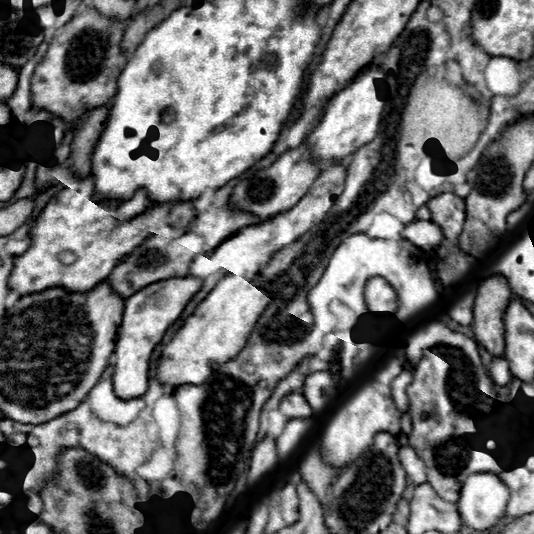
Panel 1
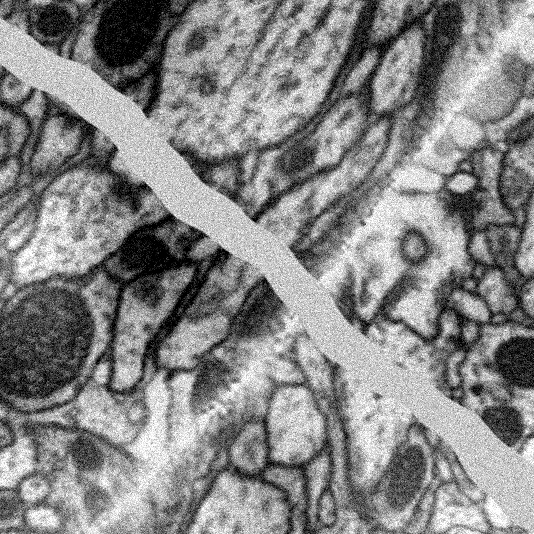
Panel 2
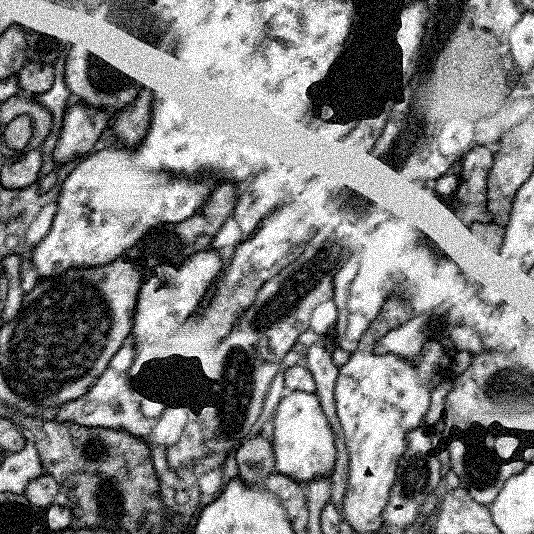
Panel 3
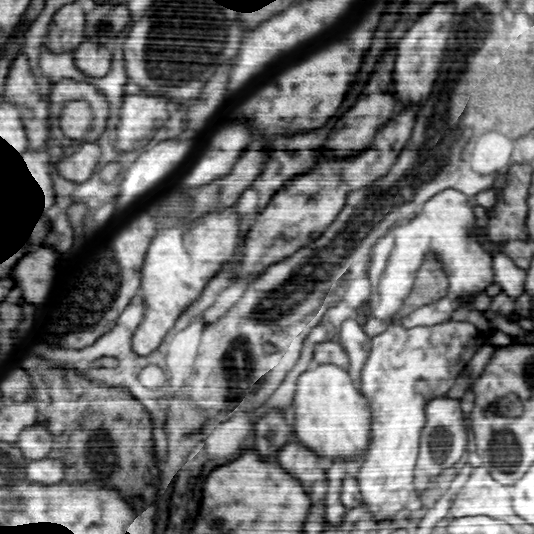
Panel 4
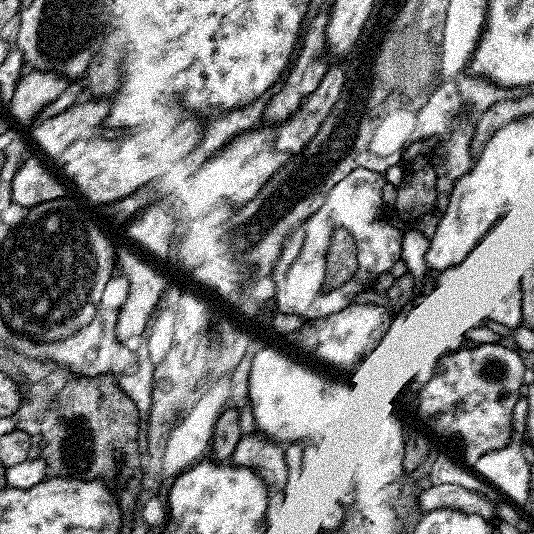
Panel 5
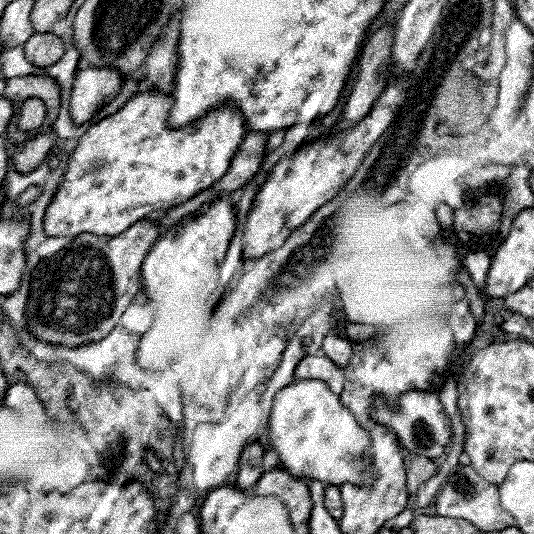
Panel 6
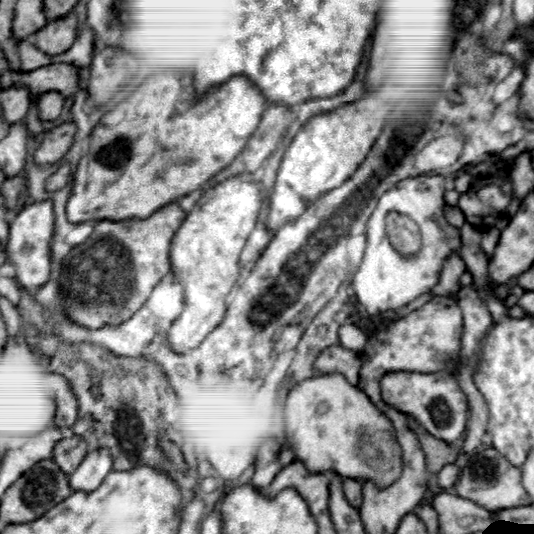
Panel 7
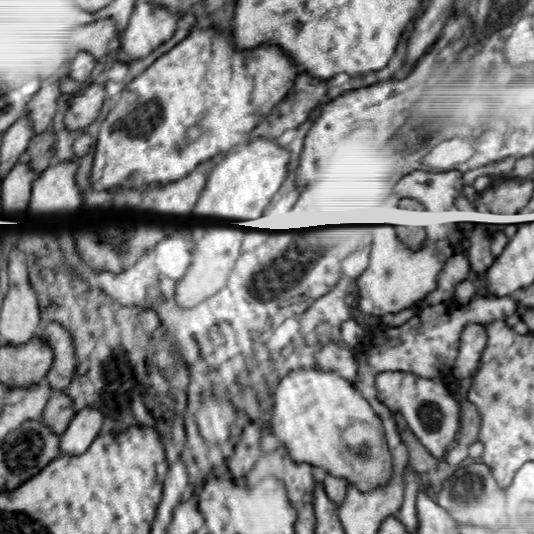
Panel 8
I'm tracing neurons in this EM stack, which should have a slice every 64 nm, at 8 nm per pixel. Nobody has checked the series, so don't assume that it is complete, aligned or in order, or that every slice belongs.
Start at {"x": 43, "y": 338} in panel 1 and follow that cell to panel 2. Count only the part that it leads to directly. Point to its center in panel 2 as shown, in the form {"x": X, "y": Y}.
{"x": 41, "y": 350}

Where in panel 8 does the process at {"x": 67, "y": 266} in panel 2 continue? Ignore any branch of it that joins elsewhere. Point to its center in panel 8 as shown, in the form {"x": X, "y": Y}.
{"x": 198, "y": 102}

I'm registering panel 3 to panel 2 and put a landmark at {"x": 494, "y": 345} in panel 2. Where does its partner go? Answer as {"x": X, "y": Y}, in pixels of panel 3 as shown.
{"x": 482, "y": 375}

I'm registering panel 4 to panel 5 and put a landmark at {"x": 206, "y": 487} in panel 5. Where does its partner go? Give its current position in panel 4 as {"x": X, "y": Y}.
{"x": 243, "y": 486}

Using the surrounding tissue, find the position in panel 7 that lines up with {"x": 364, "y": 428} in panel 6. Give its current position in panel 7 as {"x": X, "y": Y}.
{"x": 381, "y": 414}

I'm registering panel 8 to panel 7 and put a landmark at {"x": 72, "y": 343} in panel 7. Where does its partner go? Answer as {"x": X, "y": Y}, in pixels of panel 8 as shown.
{"x": 70, "y": 293}

